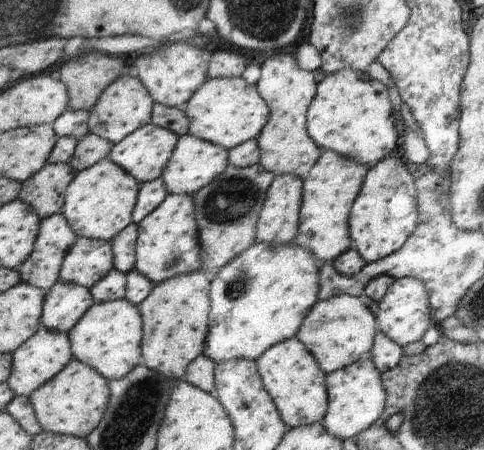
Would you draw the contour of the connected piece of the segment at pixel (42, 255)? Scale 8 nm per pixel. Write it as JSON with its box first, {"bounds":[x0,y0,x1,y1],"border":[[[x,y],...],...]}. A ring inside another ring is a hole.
{"bounds":[17,214,78,293],"border":[[[62,214],[46,218],[40,224],[40,235],[36,240],[36,249],[28,261],[21,265],[17,270],[21,275],[22,282],[28,282],[30,285],[39,287],[45,293],[59,282],[60,272],[63,269],[65,257],[78,241],[76,231],[68,223],[68,219]]]}

